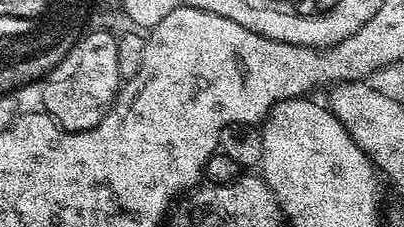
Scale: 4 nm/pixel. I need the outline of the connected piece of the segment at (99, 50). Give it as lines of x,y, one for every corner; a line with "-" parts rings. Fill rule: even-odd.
110,30
88,31
76,39
62,61
42,80
46,111
64,131
88,131
115,106
121,76
117,69
117,38

